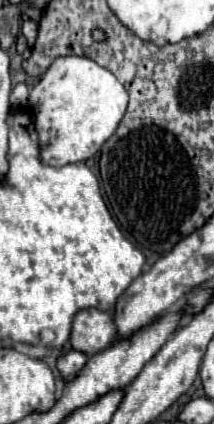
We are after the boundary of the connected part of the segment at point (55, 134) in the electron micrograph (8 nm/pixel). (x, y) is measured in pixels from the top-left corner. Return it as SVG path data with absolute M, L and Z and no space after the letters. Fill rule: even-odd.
M62 56L32 88L28 102L40 140L40 160L48 166L66 166L92 158L114 134L128 108L128 90L92 58Z

